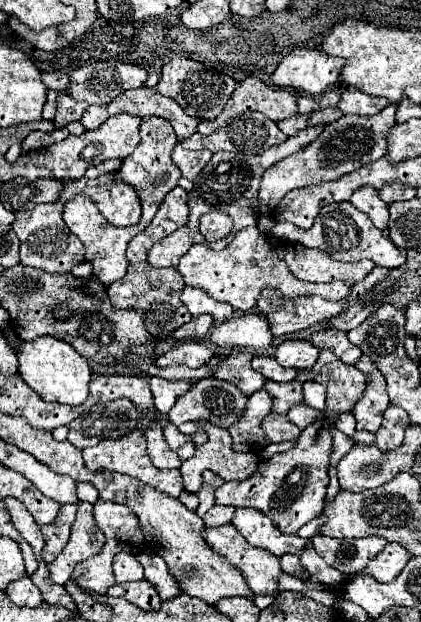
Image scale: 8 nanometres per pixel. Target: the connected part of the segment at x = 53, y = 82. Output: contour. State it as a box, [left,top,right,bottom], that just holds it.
[43,73,69,91]

